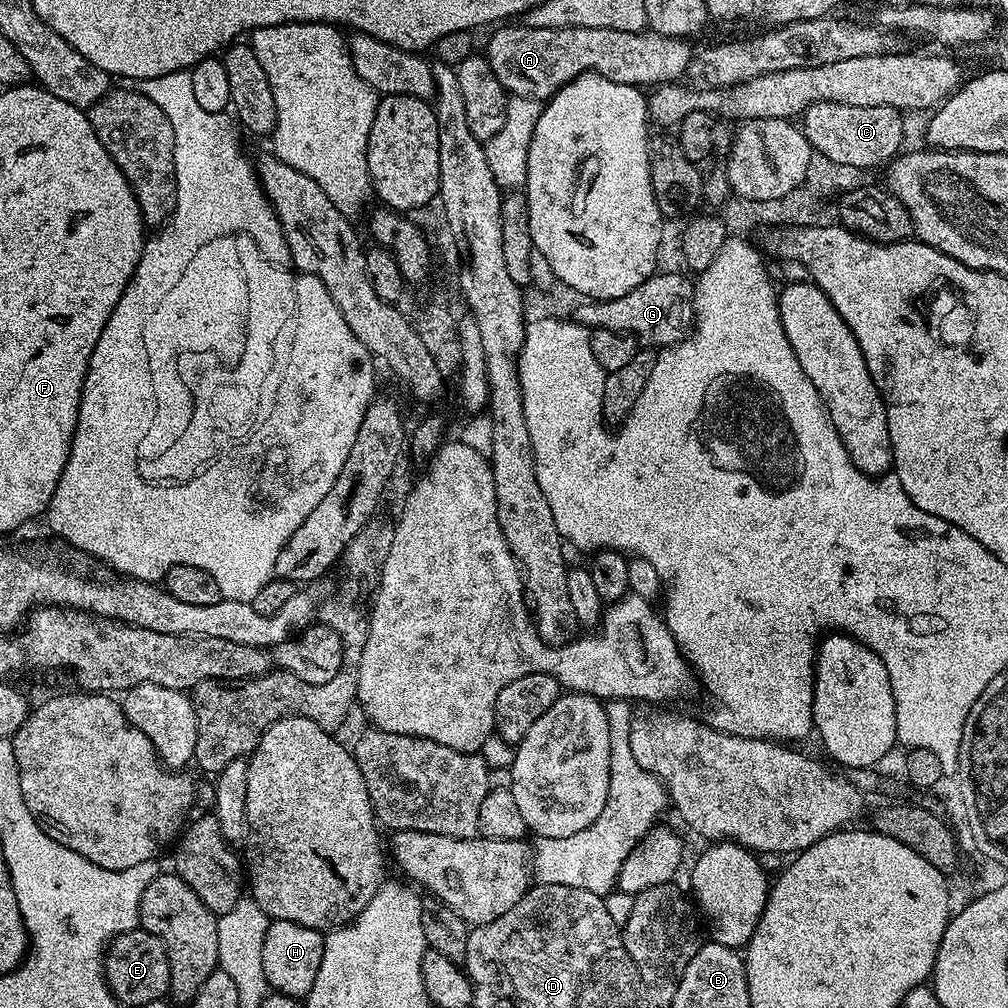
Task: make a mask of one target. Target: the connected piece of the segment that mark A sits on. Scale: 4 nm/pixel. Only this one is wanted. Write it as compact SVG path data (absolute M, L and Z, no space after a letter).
M512 22L493 32L496 33L488 40L486 55L494 78L498 78L512 96L529 96L531 100L541 102L584 72L596 72L602 78L610 78L610 82L637 86L676 82L687 73L694 55L693 49L688 49L681 37L663 36L651 30L525 28Z

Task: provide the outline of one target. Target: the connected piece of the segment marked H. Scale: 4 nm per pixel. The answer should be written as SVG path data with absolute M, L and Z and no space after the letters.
M272 920L263 929L262 939L258 944L258 968L268 979L269 989L280 992L283 996L297 998L307 997L314 986L314 978L318 978L318 970L324 957L324 936L312 928L298 926L294 922Z

